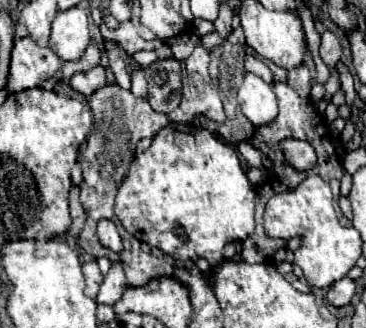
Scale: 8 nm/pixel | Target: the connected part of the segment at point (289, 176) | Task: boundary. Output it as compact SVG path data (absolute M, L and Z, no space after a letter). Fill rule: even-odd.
M274 84L274 94L278 96L278 110L280 114L270 122L266 124L264 128L258 128L254 138L252 138L252 144L256 144L272 162L274 162L274 174L278 176L280 182L284 182L288 188L296 188L310 172L322 176L324 180L330 182L332 186L332 192L334 192L334 198L338 202L340 198L340 178L342 178L342 164L340 160L336 160L336 148L332 144L332 138L330 138L330 132L328 128L324 126L324 118L320 118L318 112L314 112L314 106L308 102L308 100L302 100L292 88L288 88L288 84ZM284 138L296 138L296 140L306 140L314 146L316 154L318 154L318 164L314 170L308 170L308 172L298 172L294 170L292 166L288 166L284 160L282 160L282 150L278 146L280 140Z

